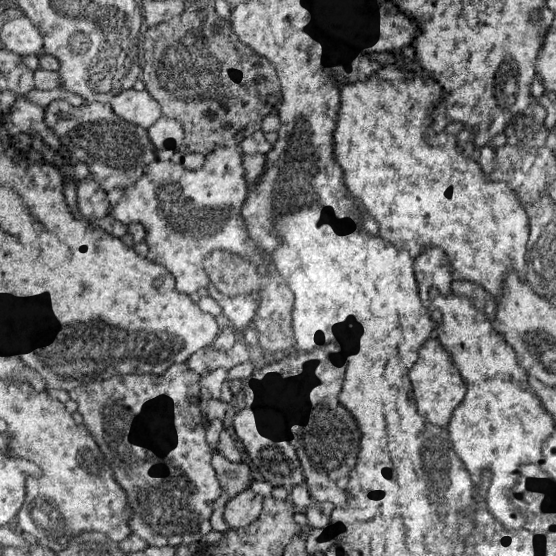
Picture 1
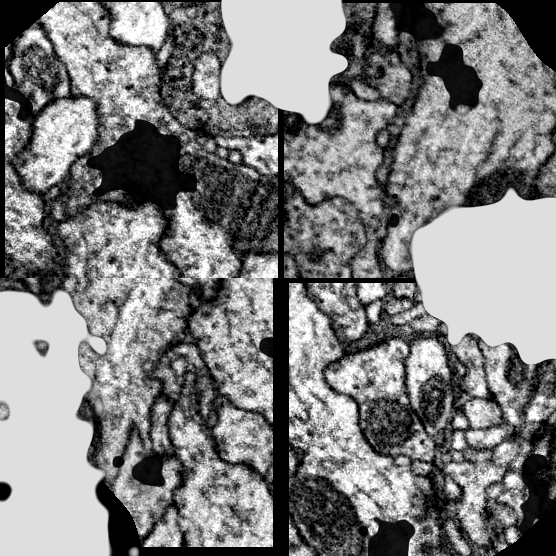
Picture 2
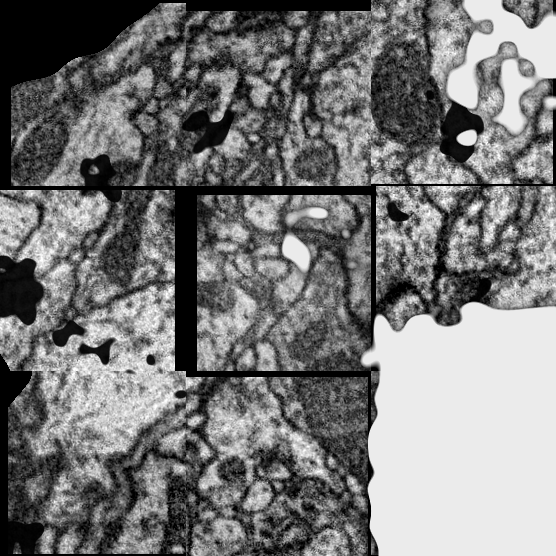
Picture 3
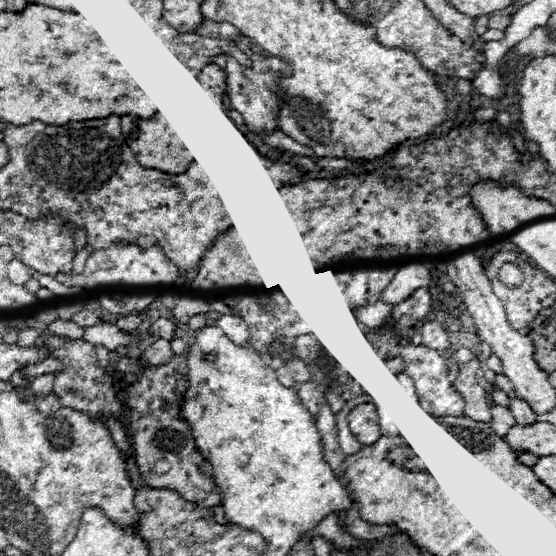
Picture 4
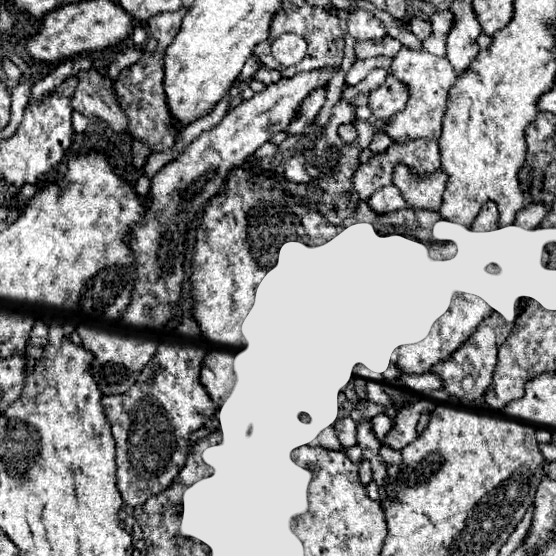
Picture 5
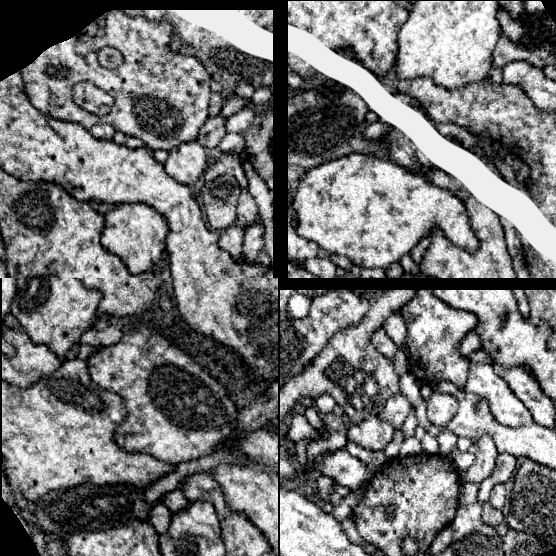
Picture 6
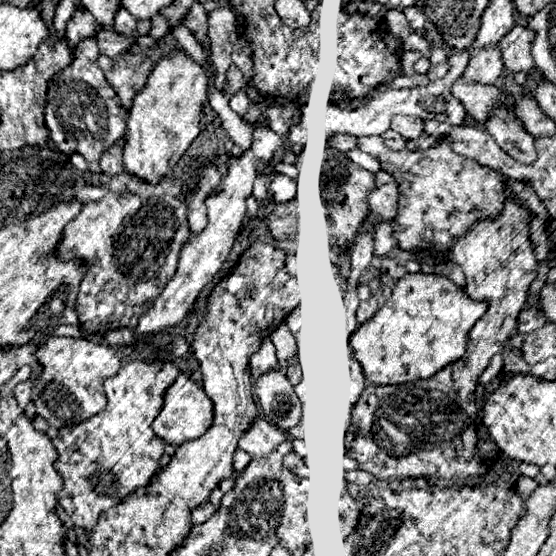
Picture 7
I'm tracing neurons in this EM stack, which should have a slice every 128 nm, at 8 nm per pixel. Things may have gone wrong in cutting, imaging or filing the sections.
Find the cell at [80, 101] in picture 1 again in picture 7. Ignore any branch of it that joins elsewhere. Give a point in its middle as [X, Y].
[409, 127]

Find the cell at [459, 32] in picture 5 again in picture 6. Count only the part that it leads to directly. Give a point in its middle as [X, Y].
[525, 385]

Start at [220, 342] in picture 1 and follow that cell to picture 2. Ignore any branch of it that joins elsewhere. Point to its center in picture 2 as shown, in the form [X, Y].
[406, 287]

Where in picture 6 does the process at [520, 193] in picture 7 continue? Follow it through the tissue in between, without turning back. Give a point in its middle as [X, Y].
[471, 341]

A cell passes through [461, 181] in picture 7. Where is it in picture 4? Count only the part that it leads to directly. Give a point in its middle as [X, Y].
[348, 445]

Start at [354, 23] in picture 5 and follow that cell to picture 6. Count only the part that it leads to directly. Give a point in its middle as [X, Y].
[469, 492]

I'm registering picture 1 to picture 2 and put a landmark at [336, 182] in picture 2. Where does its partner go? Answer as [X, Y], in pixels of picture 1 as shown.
[203, 237]

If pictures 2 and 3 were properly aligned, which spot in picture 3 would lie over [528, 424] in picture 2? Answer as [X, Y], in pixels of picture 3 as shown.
[186, 108]

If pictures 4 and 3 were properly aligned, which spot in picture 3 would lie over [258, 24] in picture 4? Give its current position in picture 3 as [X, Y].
[555, 212]

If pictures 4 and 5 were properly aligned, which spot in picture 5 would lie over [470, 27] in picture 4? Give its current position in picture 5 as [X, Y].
[24, 106]

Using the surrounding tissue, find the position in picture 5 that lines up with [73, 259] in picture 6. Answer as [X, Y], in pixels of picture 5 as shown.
[160, 388]

